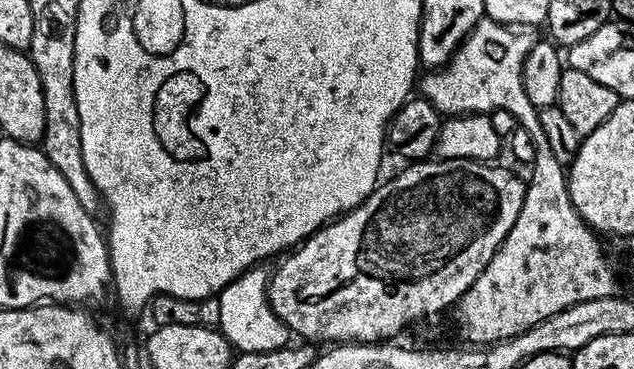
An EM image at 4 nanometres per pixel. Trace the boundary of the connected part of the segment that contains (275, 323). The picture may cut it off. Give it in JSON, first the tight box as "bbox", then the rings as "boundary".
{"bbox":[218,268,290,352],"boundary":[[[253,268],[239,274],[228,287],[220,291],[220,323],[218,329],[224,339],[232,345],[233,351],[270,352],[289,345],[290,331],[288,325],[272,312],[268,303],[269,271],[264,268]]]}

